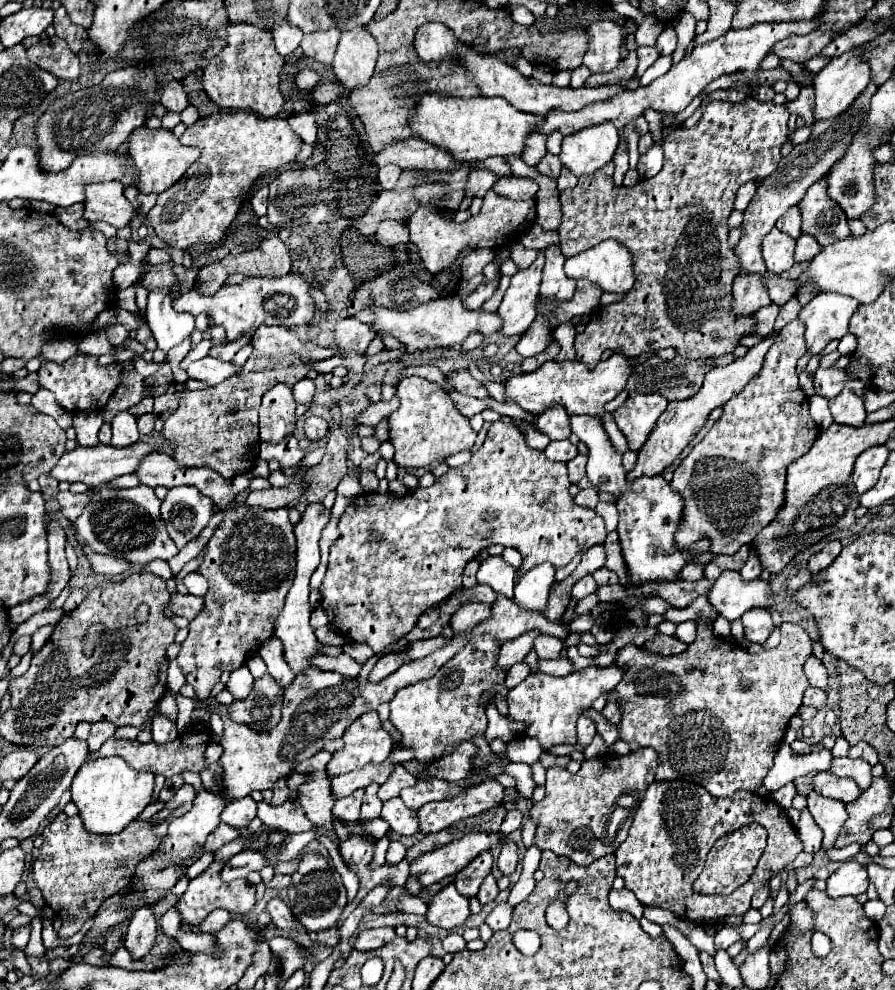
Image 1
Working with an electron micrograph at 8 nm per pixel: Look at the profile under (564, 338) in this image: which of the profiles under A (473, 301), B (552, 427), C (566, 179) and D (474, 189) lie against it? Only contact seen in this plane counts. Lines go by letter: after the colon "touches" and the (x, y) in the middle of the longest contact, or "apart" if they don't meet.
A: apart
B: apart
C: apart
D: apart

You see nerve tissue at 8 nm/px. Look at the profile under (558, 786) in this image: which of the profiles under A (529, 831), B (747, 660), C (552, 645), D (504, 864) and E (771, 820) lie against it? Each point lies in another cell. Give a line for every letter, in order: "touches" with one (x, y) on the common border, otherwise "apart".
A: touches (536, 828)
B: touches (657, 754)
C: apart
D: apart
E: touches (633, 816)

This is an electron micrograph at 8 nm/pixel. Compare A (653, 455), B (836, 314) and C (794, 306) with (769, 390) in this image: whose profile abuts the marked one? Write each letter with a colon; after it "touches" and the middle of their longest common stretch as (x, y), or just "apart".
A: touches (756, 374)
B: touches (804, 332)
C: touches (786, 324)

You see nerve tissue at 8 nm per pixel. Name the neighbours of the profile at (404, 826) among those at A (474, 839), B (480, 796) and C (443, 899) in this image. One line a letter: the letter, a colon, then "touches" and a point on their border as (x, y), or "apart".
A: apart
B: touches (419, 820)
C: apart

